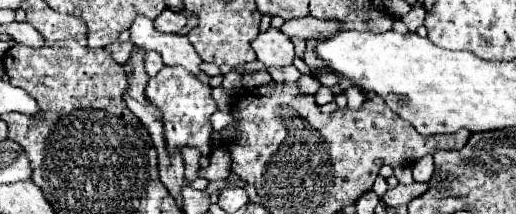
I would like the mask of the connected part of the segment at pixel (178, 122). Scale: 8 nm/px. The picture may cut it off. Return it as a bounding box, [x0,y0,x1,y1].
[146,67,218,155]

